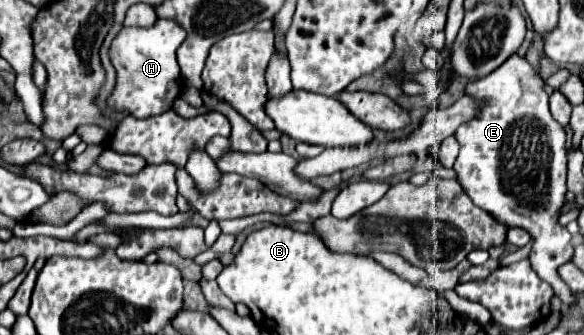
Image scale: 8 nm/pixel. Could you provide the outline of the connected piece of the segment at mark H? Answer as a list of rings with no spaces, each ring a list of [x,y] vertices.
[[[159,19],[151,27],[123,27],[113,39],[109,57],[117,69],[117,89],[109,105],[125,109],[133,117],[153,117],[173,107],[175,97],[181,93],[181,73],[177,63],[177,47],[183,43],[185,31],[169,19]]]

